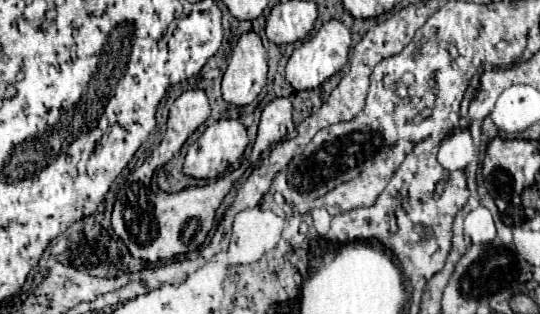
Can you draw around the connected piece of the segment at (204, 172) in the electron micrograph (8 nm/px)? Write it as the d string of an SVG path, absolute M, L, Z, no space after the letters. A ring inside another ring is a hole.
M218 120L216 124L208 126L204 134L188 148L184 158L184 174L192 178L206 178L214 180L222 176L230 164L234 164L248 146L248 134L246 128L238 120Z

